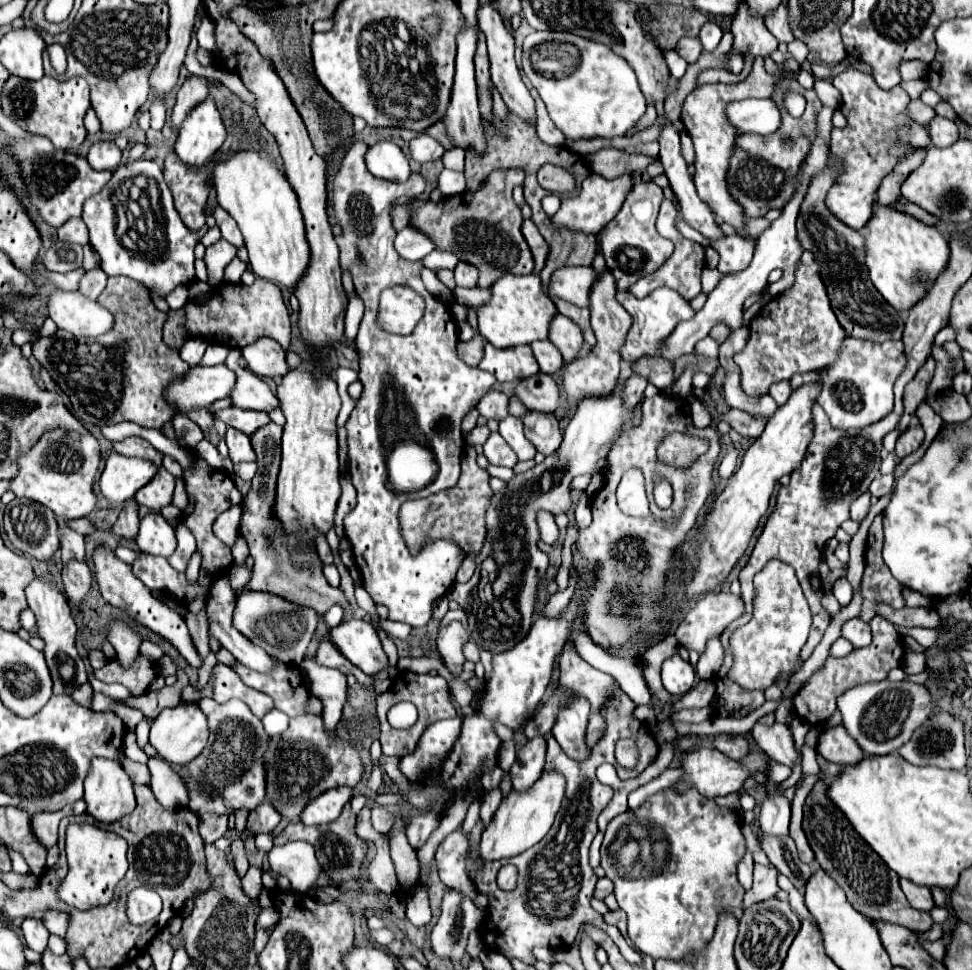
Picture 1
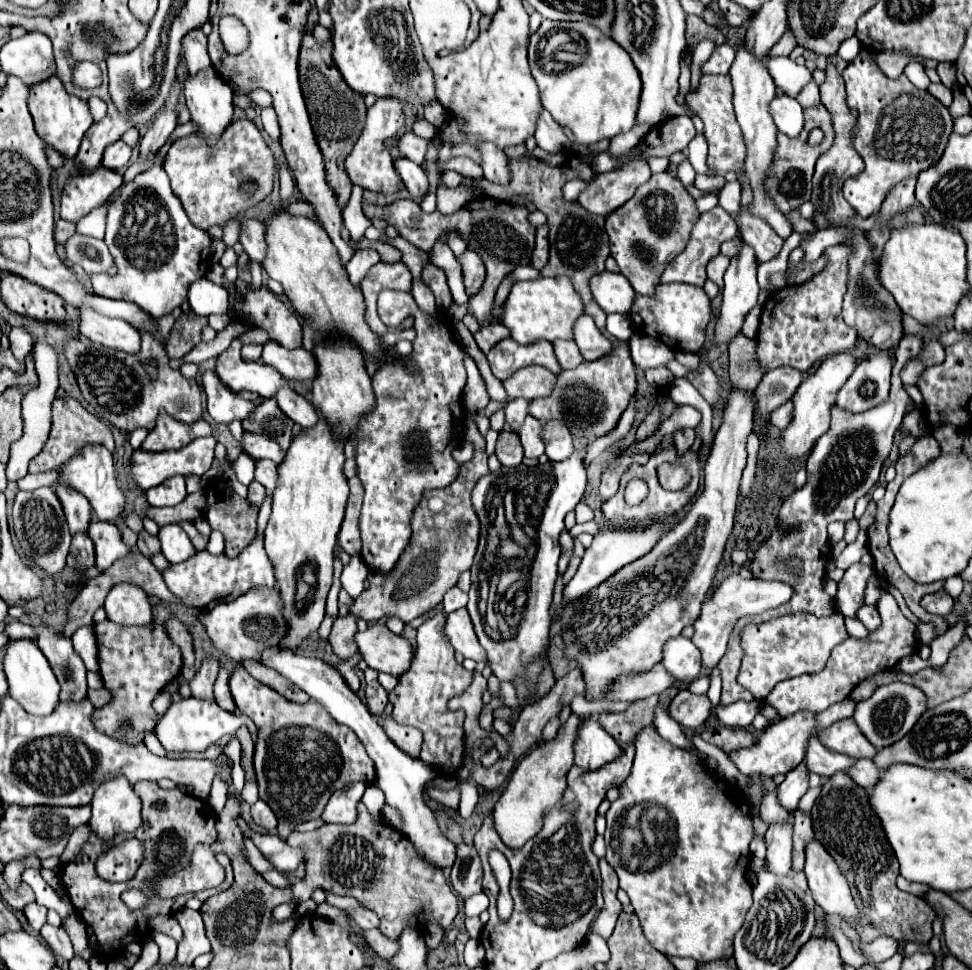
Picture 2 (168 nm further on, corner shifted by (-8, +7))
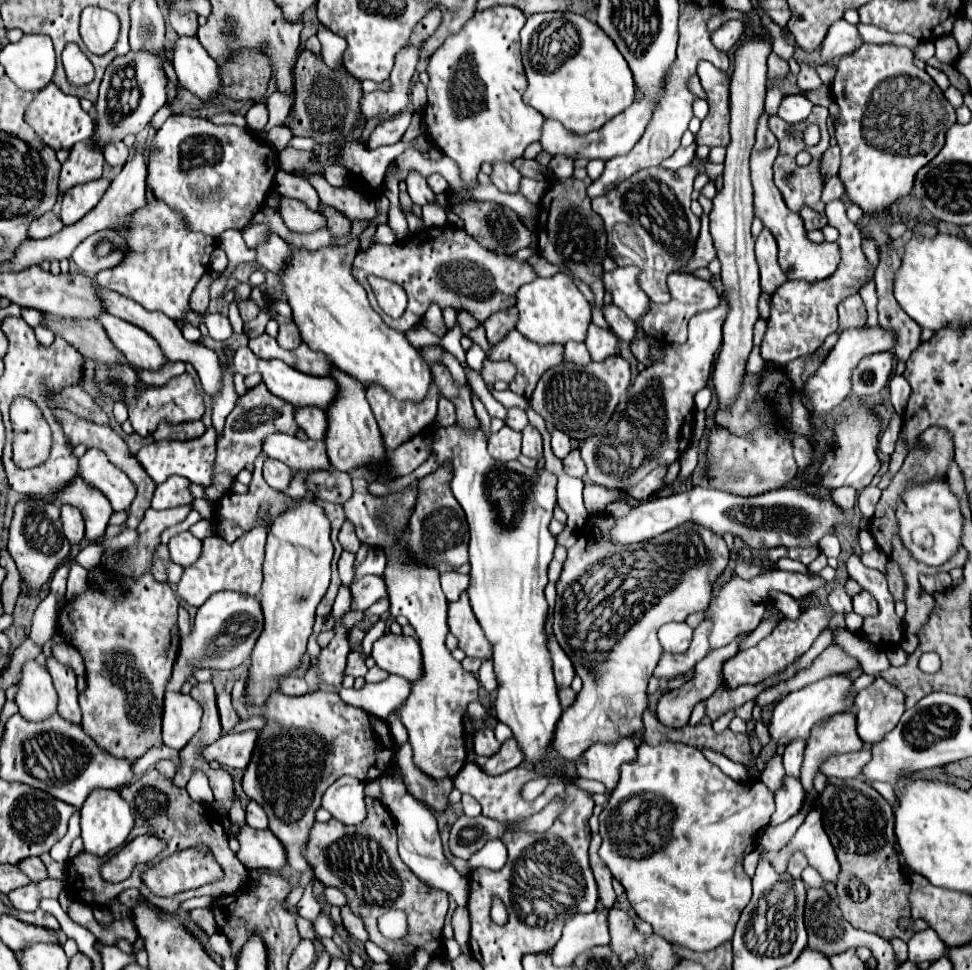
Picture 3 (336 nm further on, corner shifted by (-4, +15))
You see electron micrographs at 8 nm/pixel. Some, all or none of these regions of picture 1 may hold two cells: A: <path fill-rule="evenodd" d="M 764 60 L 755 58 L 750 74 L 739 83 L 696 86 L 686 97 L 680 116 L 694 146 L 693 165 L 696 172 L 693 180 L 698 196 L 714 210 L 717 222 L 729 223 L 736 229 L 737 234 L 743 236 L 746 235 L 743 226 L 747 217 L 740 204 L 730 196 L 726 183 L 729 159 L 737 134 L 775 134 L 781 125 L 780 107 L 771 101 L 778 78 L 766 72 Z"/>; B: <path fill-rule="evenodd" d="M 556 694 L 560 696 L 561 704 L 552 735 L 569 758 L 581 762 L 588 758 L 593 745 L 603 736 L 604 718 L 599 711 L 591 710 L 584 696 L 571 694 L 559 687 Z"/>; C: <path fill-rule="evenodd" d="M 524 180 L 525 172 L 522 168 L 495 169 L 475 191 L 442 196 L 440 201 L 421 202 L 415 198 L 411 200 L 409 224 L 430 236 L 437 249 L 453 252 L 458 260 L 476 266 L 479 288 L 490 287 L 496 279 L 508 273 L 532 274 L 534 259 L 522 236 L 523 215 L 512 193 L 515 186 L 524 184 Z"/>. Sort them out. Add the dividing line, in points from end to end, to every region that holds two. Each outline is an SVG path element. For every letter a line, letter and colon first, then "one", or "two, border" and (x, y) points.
A: two, border (770, 98), (746, 97), (732, 100), (726, 105), (724, 108), (725, 117), (737, 133)
B: two, border (591, 710), (588, 713), (588, 722), (584, 735), (584, 741), (590, 748)
C: one

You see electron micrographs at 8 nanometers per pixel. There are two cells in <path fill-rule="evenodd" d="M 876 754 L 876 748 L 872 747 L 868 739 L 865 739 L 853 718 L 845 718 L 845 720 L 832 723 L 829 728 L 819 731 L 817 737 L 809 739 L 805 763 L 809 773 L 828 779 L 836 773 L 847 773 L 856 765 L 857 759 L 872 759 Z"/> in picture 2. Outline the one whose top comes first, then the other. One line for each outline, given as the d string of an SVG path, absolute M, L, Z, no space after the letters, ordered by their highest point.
M853 718L832 723L829 728L819 731L817 737L828 750L851 758L872 759L877 754L876 748L865 739Z
M811 737L805 756L805 763L809 773L818 777L831 778L836 773L847 773L850 768L856 765L857 759L828 750L820 743L818 737Z

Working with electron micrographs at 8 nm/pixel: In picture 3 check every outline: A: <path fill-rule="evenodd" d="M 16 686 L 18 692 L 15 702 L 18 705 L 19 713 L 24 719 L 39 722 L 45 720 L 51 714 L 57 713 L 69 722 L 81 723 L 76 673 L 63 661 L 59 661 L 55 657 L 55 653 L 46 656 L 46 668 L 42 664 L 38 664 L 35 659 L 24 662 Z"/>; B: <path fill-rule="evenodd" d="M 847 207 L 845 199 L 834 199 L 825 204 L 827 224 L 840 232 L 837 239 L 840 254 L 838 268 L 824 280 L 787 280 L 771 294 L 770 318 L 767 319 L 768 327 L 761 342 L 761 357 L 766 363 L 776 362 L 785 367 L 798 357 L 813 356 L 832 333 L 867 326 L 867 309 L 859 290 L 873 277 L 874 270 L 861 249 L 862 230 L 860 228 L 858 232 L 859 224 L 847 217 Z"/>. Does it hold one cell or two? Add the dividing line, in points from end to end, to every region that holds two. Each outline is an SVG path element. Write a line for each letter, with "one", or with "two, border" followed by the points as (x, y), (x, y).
A: two, border (46, 668), (57, 695), (57, 712)
B: two, border (858, 293), (851, 293), (836, 306), (838, 315), (837, 330)

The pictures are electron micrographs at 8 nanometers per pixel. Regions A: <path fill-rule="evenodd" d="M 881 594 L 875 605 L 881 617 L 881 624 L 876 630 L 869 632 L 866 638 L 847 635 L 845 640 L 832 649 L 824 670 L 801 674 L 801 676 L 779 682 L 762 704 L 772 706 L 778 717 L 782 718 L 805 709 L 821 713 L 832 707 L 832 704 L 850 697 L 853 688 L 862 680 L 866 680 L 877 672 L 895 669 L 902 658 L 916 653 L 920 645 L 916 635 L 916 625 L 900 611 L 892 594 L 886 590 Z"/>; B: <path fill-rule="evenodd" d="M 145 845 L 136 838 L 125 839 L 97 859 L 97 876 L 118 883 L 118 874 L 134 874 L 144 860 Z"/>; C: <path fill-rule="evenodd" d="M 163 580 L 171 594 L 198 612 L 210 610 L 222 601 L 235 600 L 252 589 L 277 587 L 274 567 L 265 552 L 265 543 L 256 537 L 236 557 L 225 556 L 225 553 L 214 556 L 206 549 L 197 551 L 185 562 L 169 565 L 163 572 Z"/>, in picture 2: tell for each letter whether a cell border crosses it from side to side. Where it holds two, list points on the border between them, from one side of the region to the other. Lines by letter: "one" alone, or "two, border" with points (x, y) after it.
A: one
B: one
C: one

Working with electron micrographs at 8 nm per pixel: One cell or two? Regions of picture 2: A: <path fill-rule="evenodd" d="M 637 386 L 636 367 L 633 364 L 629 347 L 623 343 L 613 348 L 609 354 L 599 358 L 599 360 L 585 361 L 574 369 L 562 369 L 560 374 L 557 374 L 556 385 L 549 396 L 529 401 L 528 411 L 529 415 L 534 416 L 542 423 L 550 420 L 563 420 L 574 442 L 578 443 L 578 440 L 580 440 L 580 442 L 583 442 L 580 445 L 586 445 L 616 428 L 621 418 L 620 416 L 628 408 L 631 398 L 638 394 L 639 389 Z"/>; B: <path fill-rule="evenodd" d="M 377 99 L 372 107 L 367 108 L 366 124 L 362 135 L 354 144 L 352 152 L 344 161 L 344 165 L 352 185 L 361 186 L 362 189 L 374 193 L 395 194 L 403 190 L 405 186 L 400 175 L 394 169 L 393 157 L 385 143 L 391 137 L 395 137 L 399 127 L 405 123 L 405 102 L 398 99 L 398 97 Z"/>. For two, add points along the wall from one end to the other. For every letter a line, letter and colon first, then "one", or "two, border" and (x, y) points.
A: one
B: one

